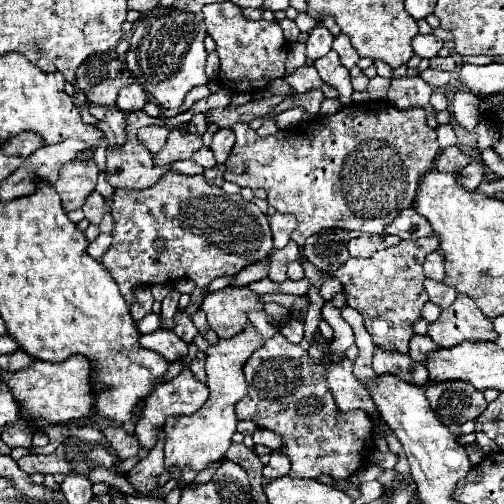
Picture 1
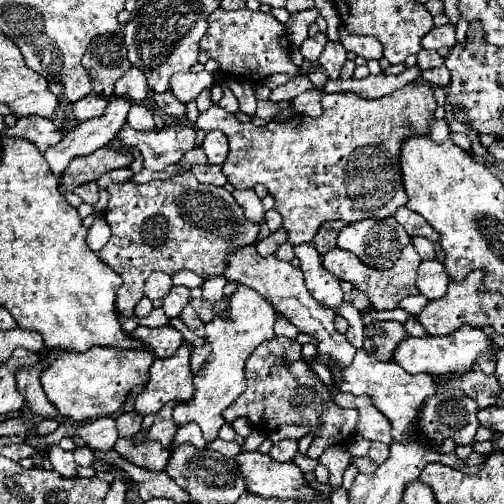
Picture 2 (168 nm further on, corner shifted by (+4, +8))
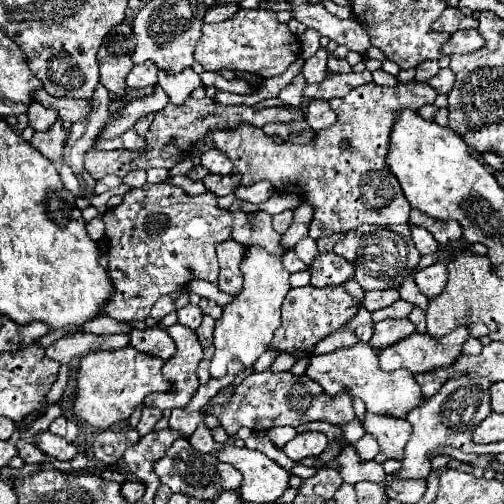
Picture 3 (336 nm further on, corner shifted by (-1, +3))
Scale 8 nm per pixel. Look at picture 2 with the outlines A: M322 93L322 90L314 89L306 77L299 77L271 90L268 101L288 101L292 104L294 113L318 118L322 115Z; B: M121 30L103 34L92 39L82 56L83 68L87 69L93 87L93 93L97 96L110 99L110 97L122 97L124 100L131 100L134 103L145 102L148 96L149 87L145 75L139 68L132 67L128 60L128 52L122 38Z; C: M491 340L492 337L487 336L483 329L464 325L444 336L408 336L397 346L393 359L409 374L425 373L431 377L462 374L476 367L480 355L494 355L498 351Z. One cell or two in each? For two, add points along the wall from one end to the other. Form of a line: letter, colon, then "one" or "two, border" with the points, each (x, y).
A: two, border (313, 89), (307, 89), (299, 93), (289, 102)
B: two, border (131, 66), (113, 85), (113, 95)
C: one

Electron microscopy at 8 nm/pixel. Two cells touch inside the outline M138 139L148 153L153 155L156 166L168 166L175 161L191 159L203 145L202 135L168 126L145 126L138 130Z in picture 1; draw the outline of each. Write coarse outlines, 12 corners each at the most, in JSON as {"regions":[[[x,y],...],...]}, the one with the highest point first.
{"regions":[[[145,126],[137,136],[148,153],[162,151],[168,126]],[[171,128],[156,166],[191,159],[203,145],[202,135]]]}

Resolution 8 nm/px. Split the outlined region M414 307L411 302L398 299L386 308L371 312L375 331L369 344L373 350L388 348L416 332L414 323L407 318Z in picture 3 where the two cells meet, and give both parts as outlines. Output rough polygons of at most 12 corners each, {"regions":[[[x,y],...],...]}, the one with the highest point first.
{"regions":[[[398,299],[386,308],[371,312],[375,324],[386,319],[404,319],[414,307]],[[408,318],[379,321],[369,341],[388,348],[416,332]]]}

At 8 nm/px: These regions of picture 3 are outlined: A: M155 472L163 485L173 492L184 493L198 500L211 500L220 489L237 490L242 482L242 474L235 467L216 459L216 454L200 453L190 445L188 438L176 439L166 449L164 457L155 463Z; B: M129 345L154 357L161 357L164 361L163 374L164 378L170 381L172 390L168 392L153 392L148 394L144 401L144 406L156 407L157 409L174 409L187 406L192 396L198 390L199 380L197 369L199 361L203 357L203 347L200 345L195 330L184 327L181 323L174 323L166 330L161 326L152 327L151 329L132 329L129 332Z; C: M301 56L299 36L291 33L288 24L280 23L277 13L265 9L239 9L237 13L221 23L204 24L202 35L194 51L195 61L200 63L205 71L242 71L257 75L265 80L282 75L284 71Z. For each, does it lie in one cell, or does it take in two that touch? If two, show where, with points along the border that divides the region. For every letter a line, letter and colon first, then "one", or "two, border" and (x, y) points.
A: one
B: two, border (166, 330), (175, 345), (175, 349), (165, 362)
C: one

